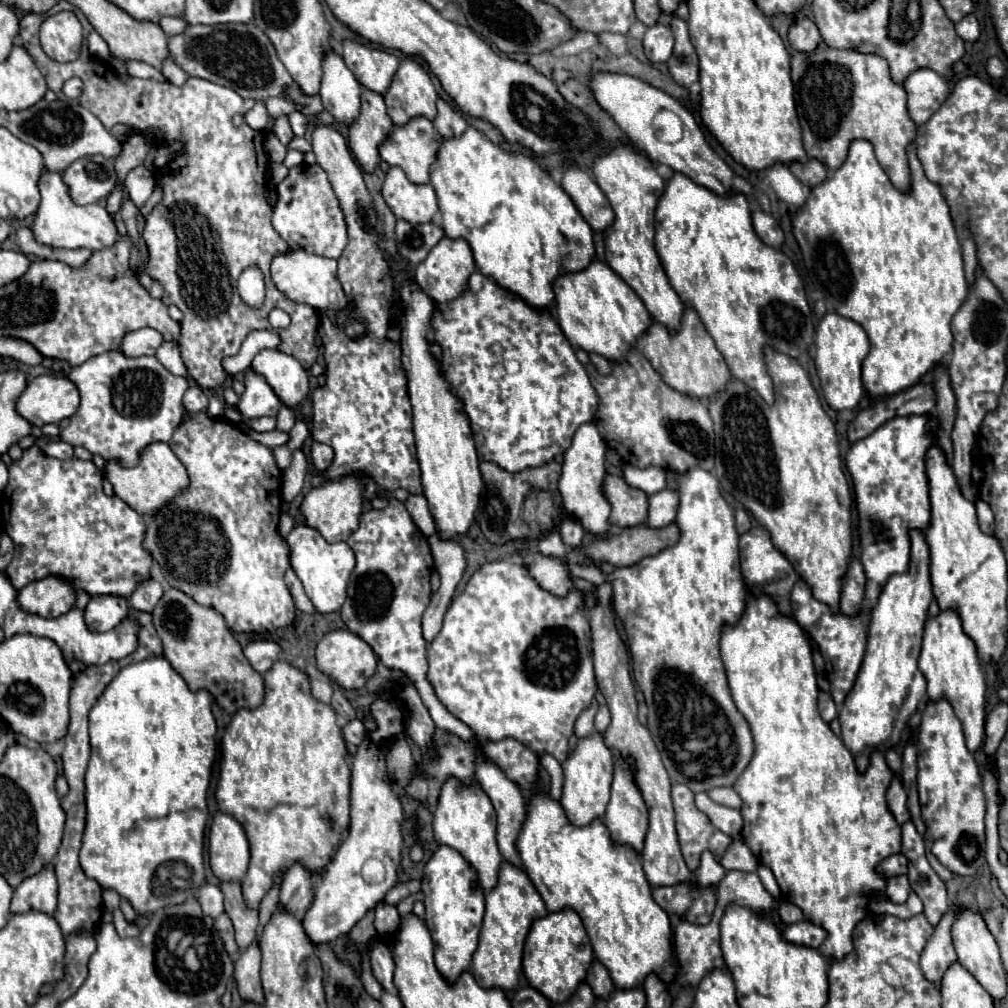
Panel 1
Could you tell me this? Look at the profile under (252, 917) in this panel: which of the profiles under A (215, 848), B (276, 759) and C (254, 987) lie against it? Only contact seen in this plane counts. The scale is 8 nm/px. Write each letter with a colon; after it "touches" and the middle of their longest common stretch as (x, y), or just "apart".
A: touches (230, 880)
B: touches (244, 899)
C: touches (248, 945)

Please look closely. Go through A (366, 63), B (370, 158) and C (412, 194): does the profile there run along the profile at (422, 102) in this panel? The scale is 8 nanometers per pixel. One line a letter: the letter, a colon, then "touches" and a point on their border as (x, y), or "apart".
A: touches (392, 77)
B: touches (386, 110)
C: apart

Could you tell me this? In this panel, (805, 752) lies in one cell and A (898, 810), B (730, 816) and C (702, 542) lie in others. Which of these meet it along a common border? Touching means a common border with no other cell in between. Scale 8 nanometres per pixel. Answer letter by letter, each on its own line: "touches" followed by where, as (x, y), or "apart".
A: touches (887, 804)
B: touches (742, 823)
C: touches (729, 688)

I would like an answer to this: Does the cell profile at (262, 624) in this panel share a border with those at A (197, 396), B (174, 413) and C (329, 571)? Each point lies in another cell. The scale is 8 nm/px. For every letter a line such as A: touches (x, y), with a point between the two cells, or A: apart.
A: touches (196, 412)
B: touches (177, 426)
C: touches (289, 552)

